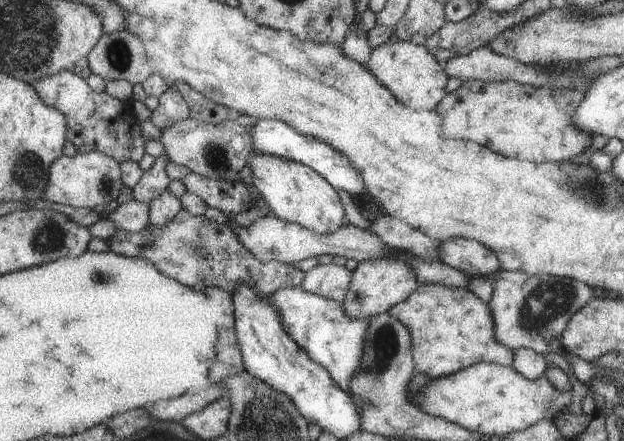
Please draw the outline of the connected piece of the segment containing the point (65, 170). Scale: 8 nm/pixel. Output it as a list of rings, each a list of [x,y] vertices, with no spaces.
[[[96,150],[85,154],[77,153],[74,157],[59,157],[50,169],[49,181],[43,193],[44,202],[90,209],[122,197],[122,189],[126,189],[127,186],[122,177],[122,162]]]

